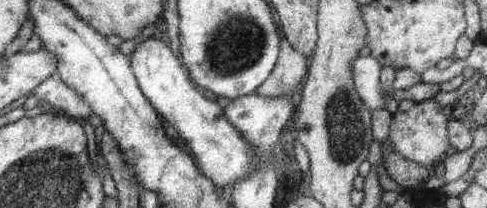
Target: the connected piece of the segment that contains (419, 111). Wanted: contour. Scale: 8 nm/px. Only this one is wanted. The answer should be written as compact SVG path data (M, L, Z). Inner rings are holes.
M433 98L416 103L413 108L401 112L398 110L391 114L389 138L395 144L398 155L402 155L410 162L417 162L429 170L429 182L436 173L430 166L450 148L448 140L448 120L442 114L442 106L436 104Z

